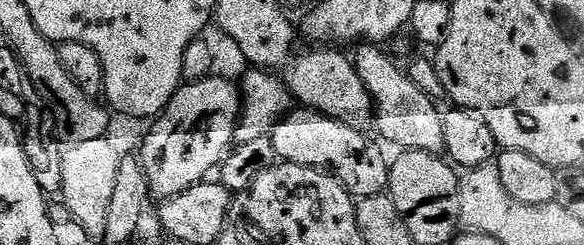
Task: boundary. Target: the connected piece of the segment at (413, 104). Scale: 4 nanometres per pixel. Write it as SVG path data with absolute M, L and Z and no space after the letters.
M362 44L357 47L358 55L353 55L354 67L358 69L364 88L374 101L376 127L382 133L383 143L391 142L399 151L419 150L429 154L441 155L445 151L443 111L438 110L439 103L429 98L416 84L412 84L409 73L398 66L385 54L385 49L374 44Z

